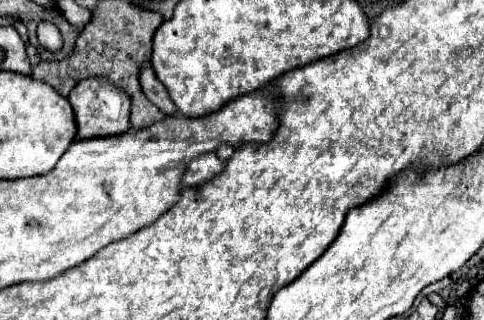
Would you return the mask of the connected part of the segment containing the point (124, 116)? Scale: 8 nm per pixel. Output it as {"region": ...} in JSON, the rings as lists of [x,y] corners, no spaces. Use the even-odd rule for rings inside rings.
{"region":[[[101,77],[85,79],[73,87],[67,99],[73,107],[75,123],[77,123],[77,135],[73,141],[119,135],[129,131],[129,109],[131,109],[129,97],[119,87],[113,87],[113,83],[109,83],[107,79],[101,79]]]}

